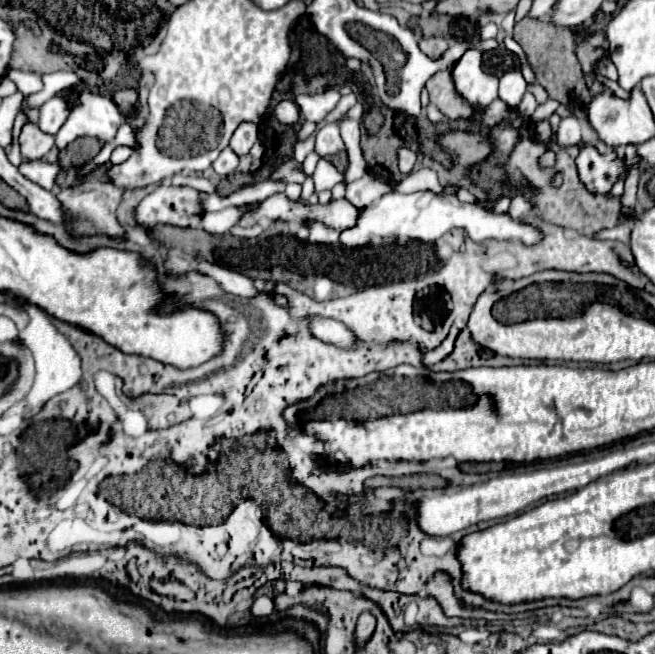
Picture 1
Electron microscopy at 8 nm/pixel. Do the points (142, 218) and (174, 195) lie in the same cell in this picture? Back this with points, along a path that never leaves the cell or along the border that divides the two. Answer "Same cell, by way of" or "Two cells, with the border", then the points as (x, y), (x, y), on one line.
Same cell, by way of (146, 210), (156, 198)

